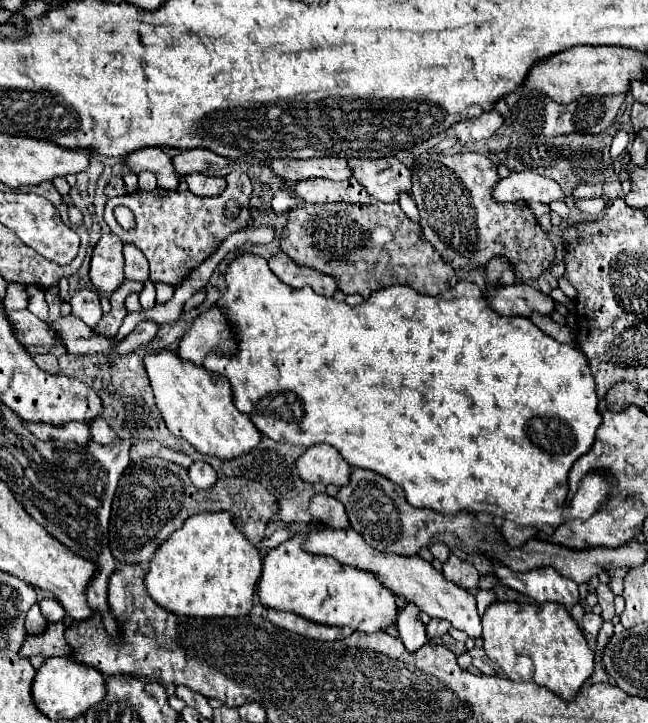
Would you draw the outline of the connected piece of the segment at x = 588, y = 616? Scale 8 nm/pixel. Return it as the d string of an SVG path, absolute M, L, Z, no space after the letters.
M585 612L583 620L581 620L581 628L583 628L583 632L591 634L593 638L597 638L597 632L599 632L601 624L603 624L603 618L601 618L599 614L595 614L595 612Z

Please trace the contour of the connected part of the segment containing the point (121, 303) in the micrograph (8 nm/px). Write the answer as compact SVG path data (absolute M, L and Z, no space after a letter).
M125 280L123 286L111 294L111 312L109 314L103 314L99 326L93 328L93 332L105 336L105 338L113 338L119 330L119 326L123 324L123 318L127 316L127 310L125 310L125 298L131 294L131 292L141 292L143 290L143 282L135 282L135 280Z

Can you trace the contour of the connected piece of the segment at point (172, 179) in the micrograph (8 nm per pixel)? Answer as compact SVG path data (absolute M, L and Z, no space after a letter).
M147 148L147 150L137 150L135 154L127 156L127 164L131 172L139 174L143 170L151 170L157 176L157 184L165 190L177 190L181 178L175 174L171 156L165 154L161 148Z

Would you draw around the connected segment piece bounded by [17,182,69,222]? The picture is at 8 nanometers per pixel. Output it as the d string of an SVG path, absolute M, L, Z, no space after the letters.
M43 182L43 184L39 184L39 186L23 186L23 188L17 188L19 192L33 192L39 196L45 196L47 200L51 200L53 204L55 204L55 208L59 208L59 212L61 212L61 216L65 216L65 220L69 222L69 216L67 216L67 204L63 202L63 198L61 198L61 194L55 190L55 186L53 186L53 182Z

